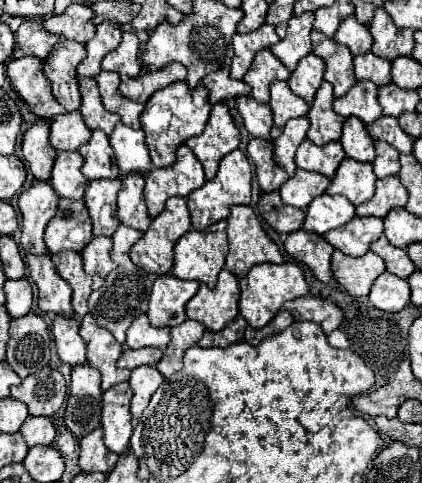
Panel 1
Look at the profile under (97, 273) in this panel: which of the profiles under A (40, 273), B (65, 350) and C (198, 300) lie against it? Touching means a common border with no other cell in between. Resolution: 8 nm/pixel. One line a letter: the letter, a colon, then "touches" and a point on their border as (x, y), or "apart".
A: apart
B: apart
C: apart

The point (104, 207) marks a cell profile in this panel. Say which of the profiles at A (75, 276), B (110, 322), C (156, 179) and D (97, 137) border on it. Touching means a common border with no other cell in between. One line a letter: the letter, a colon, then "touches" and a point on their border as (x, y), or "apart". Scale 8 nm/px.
A: apart
B: touches (115, 231)
C: apart
D: touches (104, 178)

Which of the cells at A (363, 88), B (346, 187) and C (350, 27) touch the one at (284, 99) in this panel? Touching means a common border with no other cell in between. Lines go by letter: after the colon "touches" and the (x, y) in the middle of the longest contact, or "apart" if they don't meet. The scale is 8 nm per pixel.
A: apart
B: apart
C: apart

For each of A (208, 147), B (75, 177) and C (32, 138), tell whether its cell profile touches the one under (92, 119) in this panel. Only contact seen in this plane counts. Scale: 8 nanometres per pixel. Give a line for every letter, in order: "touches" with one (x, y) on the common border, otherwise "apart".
A: apart
B: apart
C: apart

